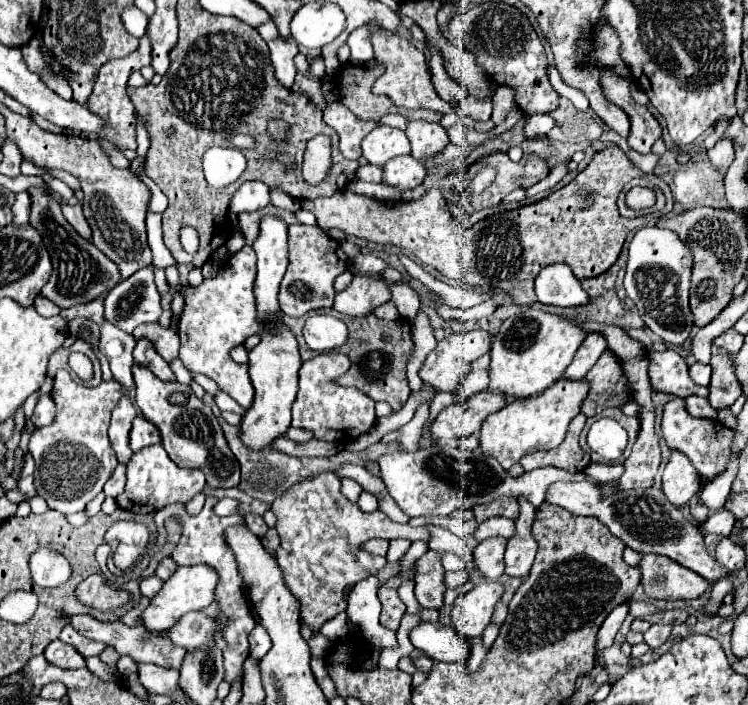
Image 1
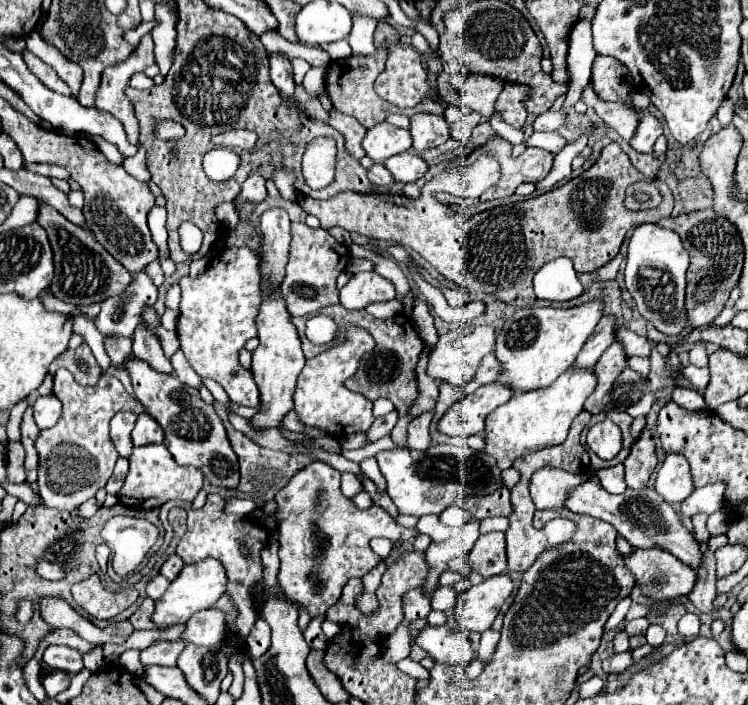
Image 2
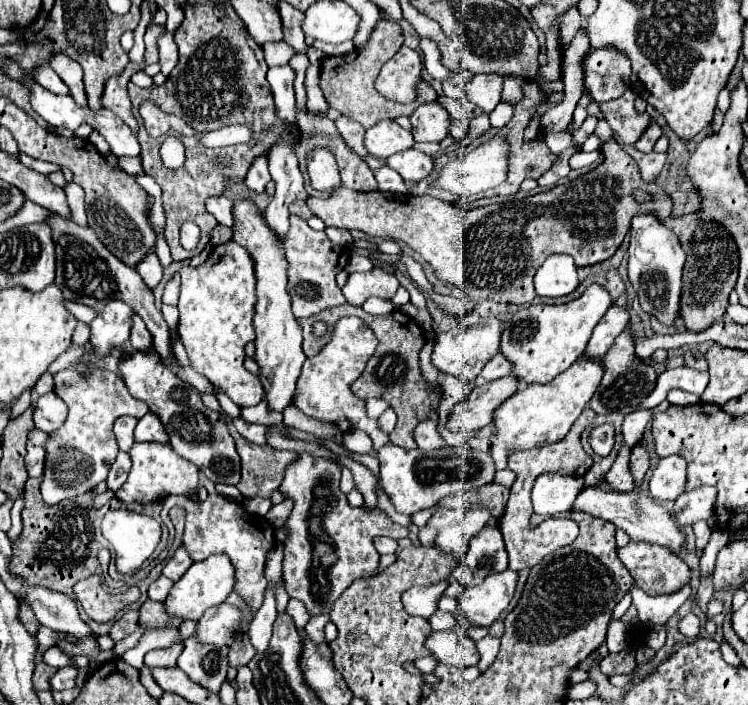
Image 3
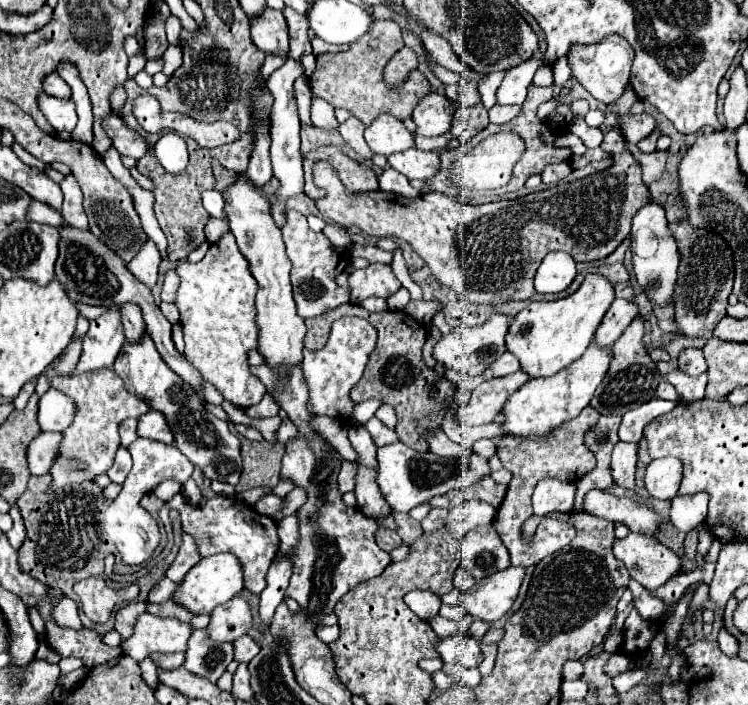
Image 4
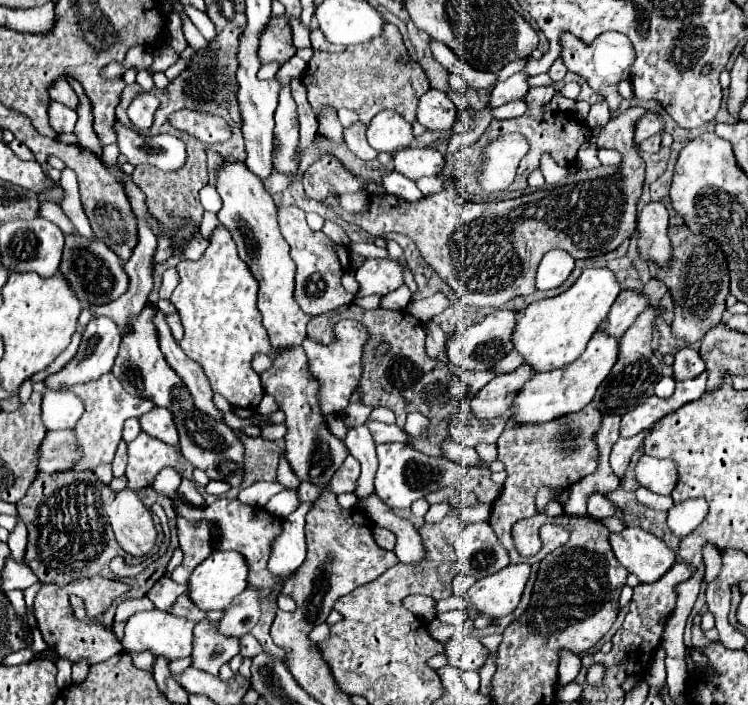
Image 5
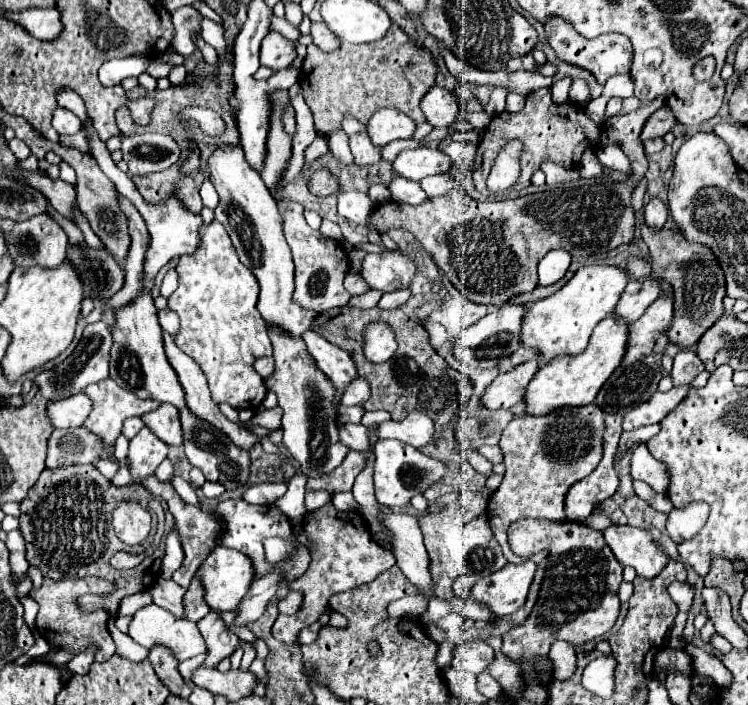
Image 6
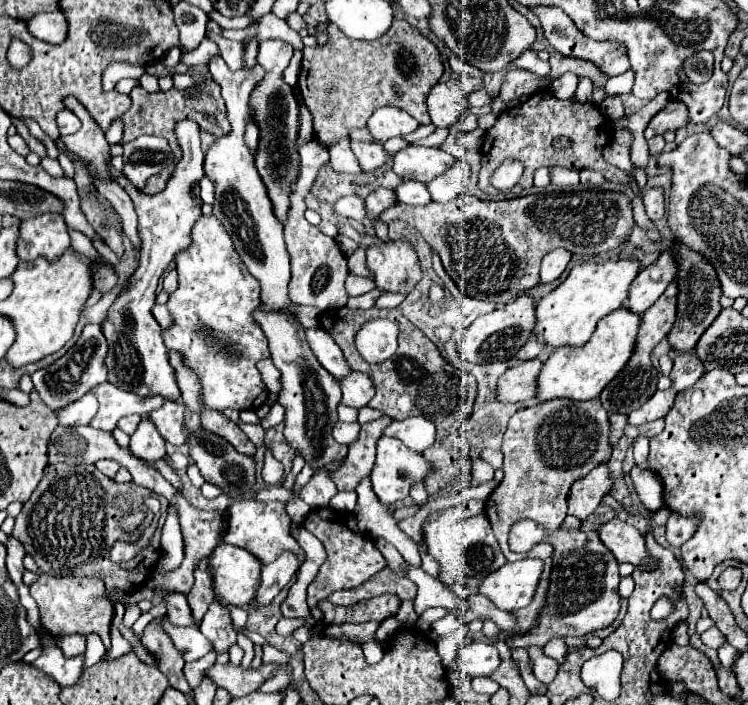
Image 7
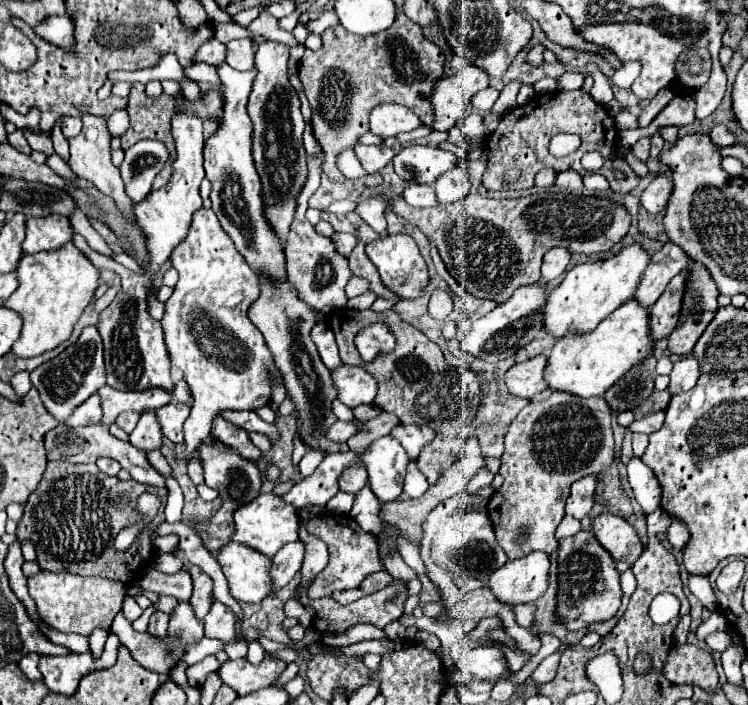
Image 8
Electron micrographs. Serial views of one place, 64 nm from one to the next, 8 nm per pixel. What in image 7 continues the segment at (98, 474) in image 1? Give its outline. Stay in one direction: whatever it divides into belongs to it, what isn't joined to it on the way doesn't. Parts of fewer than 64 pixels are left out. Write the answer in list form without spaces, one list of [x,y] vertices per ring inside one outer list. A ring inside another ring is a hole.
[[[104,382],[104,384],[96,386],[92,392],[96,394],[96,398],[100,402],[100,410],[94,416],[92,426],[100,428],[100,430],[106,430],[106,432],[112,432],[116,428],[116,422],[122,416],[128,416],[128,414],[148,416],[152,410],[160,408],[166,402],[162,396],[142,398],[138,394],[120,390],[110,382]]]

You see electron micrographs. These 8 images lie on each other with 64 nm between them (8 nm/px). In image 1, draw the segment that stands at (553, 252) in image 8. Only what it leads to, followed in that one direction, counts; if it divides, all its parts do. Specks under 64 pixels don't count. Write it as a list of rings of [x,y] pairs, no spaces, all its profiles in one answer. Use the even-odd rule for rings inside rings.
[[[550,264],[536,276],[536,296],[542,304],[552,306],[582,306],[588,294],[582,290],[580,280],[572,274],[568,264]]]

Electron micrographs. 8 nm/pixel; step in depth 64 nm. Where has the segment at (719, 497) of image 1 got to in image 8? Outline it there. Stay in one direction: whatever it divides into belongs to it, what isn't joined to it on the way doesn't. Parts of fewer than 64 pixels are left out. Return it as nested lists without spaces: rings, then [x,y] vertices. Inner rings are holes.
[[[674,520],[674,522],[672,522],[672,526],[668,528],[668,542],[672,544],[672,548],[682,550],[682,548],[686,546],[688,538],[690,538],[688,528],[686,528],[680,520]]]

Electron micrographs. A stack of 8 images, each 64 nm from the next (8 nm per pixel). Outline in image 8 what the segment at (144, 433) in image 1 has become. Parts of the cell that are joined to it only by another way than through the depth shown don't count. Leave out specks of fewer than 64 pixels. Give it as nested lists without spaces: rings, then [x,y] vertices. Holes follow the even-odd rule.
[[[170,402],[162,408],[156,410],[158,422],[162,426],[162,434],[170,438],[172,442],[182,442],[184,440],[184,422],[190,416],[190,404],[180,404],[180,402]]]

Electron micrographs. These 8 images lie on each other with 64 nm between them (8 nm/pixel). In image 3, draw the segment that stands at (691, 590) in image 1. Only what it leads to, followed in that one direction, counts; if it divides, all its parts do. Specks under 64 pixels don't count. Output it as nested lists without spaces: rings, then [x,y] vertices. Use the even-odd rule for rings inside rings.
[[[630,540],[626,546],[618,548],[616,552],[618,552],[618,558],[622,560],[622,564],[632,574],[634,582],[650,596],[676,592],[676,590],[680,590],[682,586],[686,586],[690,582],[688,566],[670,548],[664,548],[660,544],[648,544],[648,542],[634,542],[634,540]]]

